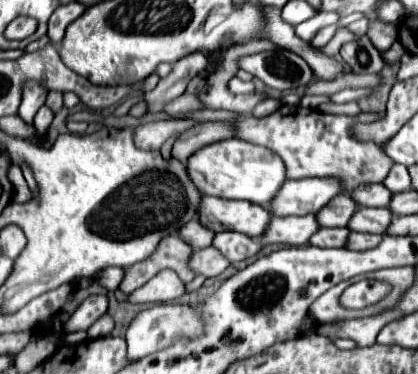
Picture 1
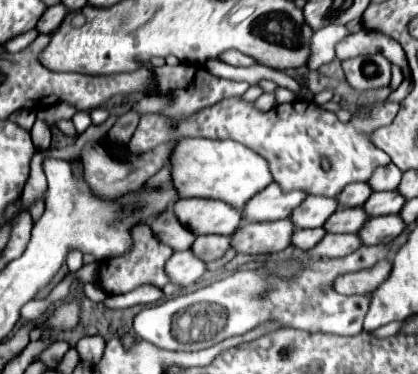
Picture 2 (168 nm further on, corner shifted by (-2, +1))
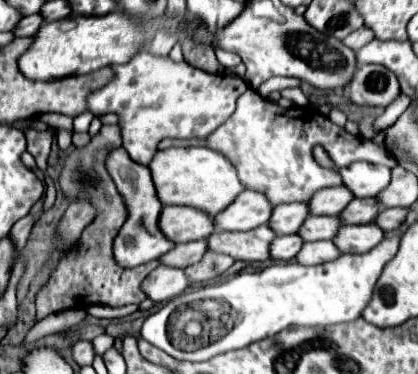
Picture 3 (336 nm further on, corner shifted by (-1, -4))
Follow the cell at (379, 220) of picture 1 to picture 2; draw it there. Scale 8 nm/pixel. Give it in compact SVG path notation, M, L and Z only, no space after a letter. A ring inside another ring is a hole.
M352 207L352 209L342 209L330 223L326 223L328 233L358 233L364 223L370 219L370 215L362 207Z

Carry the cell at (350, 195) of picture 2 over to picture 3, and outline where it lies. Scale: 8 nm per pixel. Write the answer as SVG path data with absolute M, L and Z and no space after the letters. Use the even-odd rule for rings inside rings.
M333 186L333 188L317 190L307 202L307 206L309 206L309 214L337 216L349 204L349 200L353 200L353 194L345 186Z

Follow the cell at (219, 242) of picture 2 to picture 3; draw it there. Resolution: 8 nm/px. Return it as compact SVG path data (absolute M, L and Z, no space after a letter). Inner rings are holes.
M205 240L187 242L187 244L177 244L177 246L171 248L165 256L161 256L159 262L165 264L165 266L173 266L173 268L187 268L189 264L199 262L205 252L207 252Z

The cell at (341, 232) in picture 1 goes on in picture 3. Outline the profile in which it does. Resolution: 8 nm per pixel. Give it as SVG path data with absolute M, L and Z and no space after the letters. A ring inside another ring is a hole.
M293 234L293 236L277 236L273 244L269 246L269 254L273 260L293 260L297 252L301 250L303 240Z

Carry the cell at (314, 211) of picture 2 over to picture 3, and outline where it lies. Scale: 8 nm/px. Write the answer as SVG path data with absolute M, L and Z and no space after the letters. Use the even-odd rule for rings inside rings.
M279 204L273 208L267 224L275 234L295 234L307 216L309 208L305 204Z

